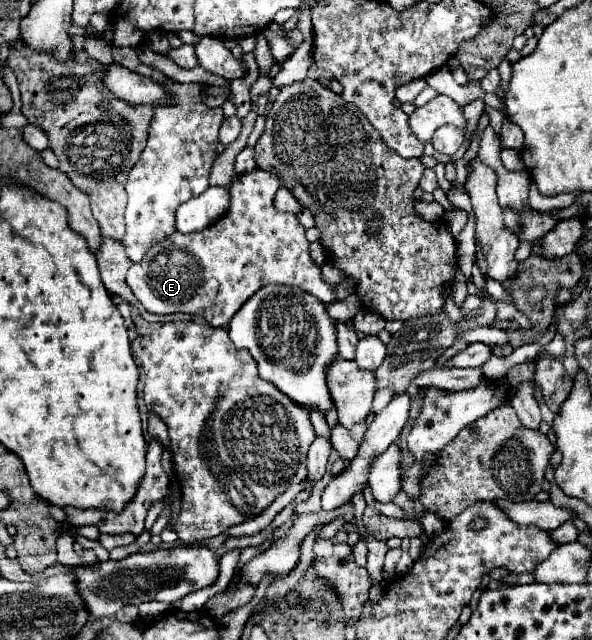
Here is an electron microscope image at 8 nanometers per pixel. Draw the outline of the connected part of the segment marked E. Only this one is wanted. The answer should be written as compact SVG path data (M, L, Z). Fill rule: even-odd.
M254 168L250 174L236 176L230 186L230 206L214 224L204 230L182 234L174 232L154 244L150 252L138 262L132 264L126 274L126 284L140 300L140 304L154 314L192 314L204 318L212 326L226 326L232 316L242 308L242 304L268 284L288 284L298 286L314 294L324 304L338 302L334 286L322 278L320 266L310 256L310 242L306 240L306 228L298 222L296 214L278 212L274 208L274 196L280 188L280 178L272 172Z

